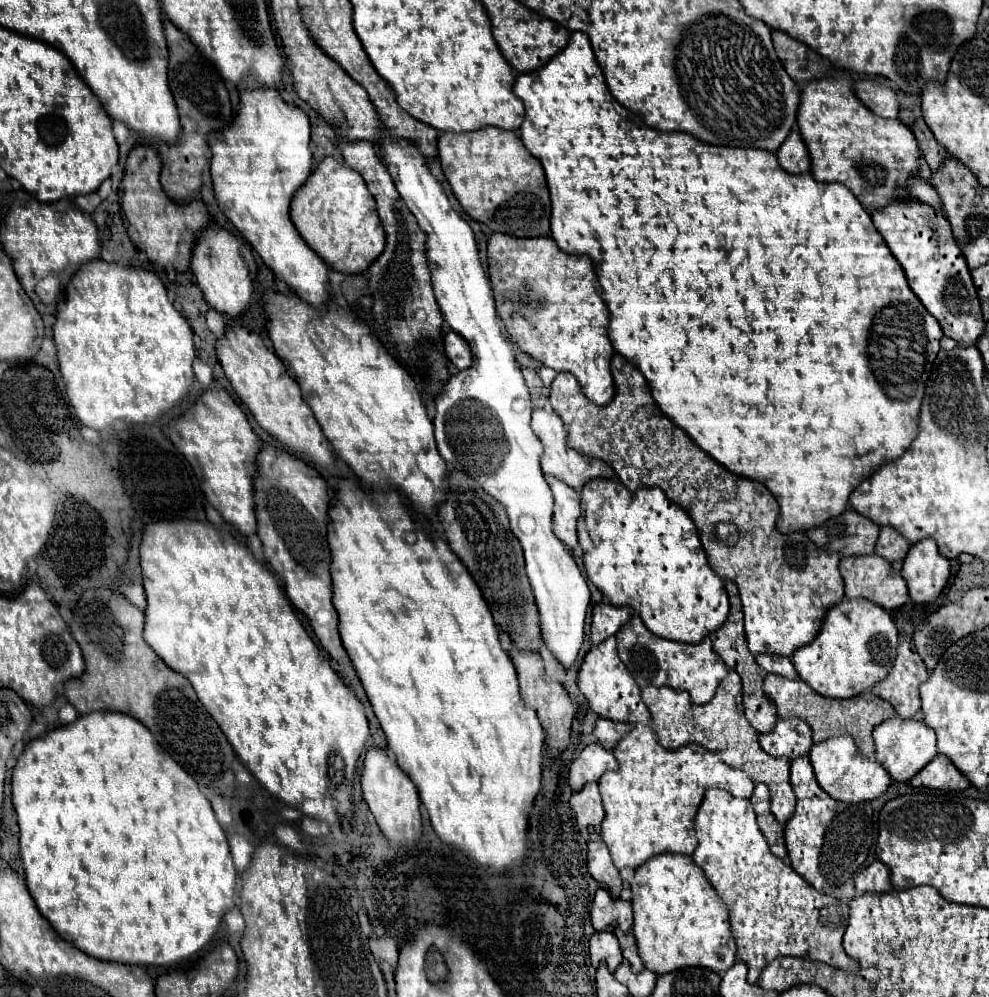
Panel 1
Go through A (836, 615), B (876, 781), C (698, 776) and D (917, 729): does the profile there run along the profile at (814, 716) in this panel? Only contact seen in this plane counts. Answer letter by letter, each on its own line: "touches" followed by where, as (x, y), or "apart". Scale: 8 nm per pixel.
A: touches (830, 696)
B: touches (852, 738)
C: apart
D: touches (874, 729)

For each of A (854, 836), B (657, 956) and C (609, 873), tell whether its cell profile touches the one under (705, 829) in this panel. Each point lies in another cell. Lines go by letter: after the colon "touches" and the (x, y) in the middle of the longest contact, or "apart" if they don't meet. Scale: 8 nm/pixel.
A: touches (806, 880)
B: touches (722, 900)
C: apart

